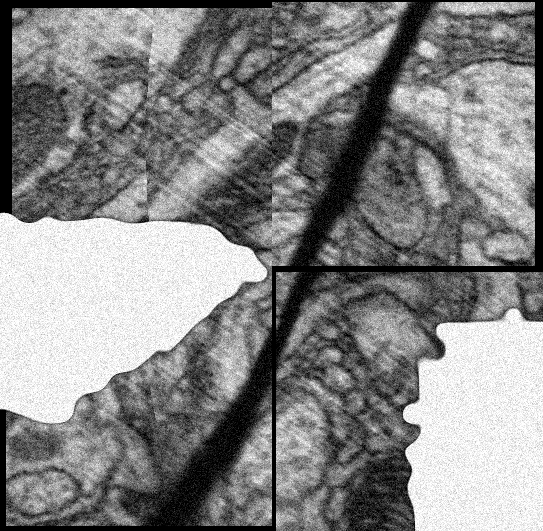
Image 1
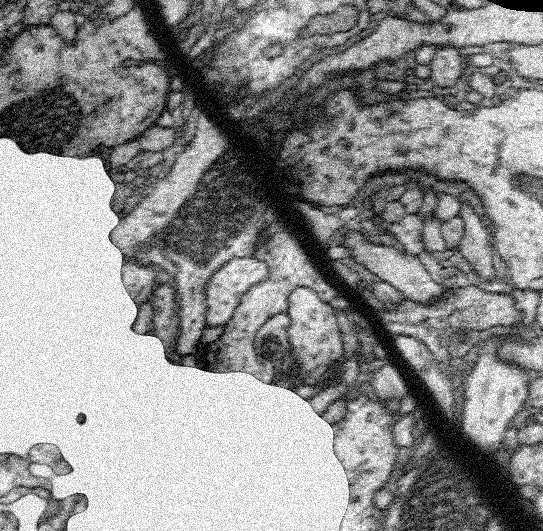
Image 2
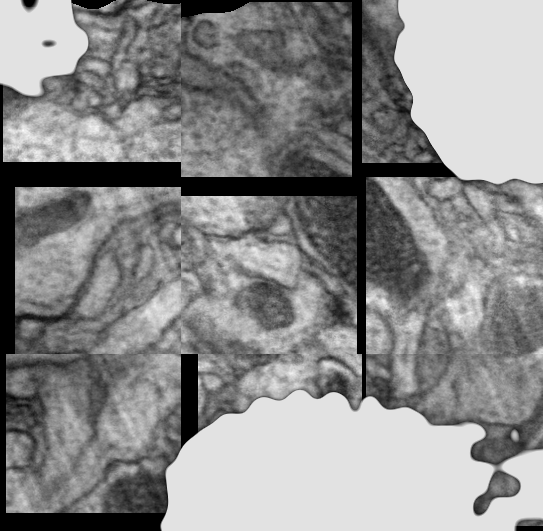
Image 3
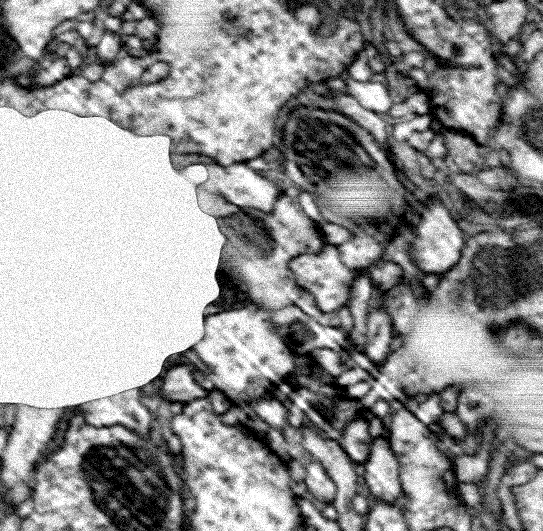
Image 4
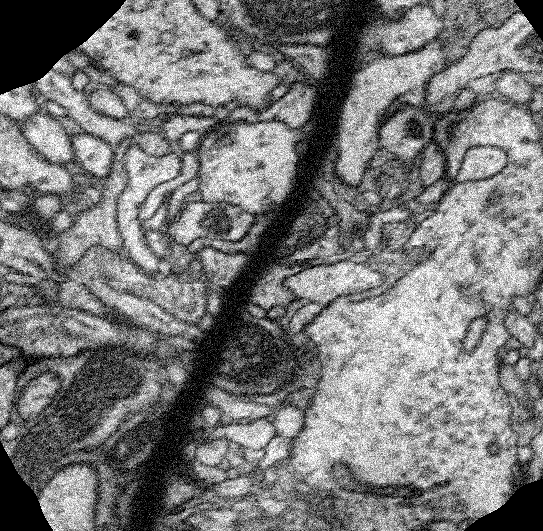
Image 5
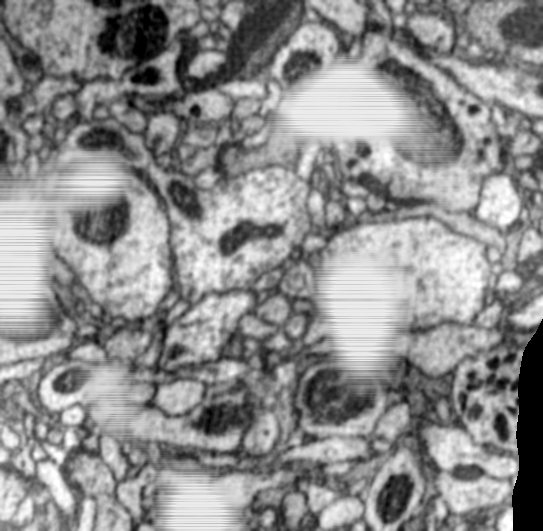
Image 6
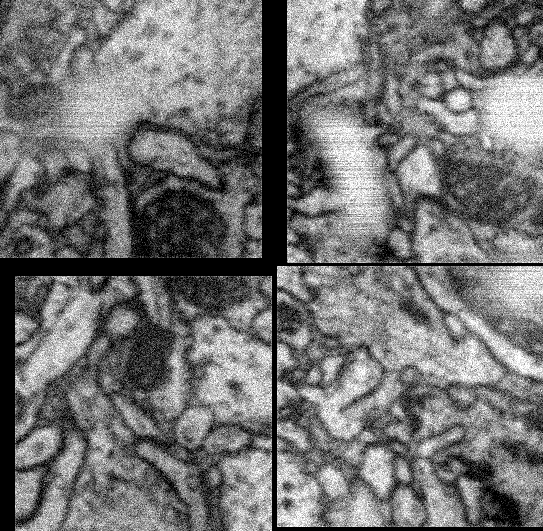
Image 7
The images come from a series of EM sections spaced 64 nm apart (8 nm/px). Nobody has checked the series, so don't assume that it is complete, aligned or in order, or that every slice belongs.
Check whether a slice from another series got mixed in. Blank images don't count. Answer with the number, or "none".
6

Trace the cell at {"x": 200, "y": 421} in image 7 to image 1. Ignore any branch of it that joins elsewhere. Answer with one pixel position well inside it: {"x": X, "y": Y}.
{"x": 333, "y": 376}

